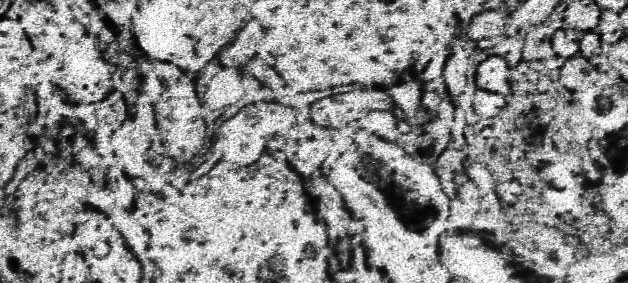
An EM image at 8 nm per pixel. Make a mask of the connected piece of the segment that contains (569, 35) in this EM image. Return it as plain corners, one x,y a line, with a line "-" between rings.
558,29
552,35
554,51
562,57
572,57
578,51
578,35
572,29

